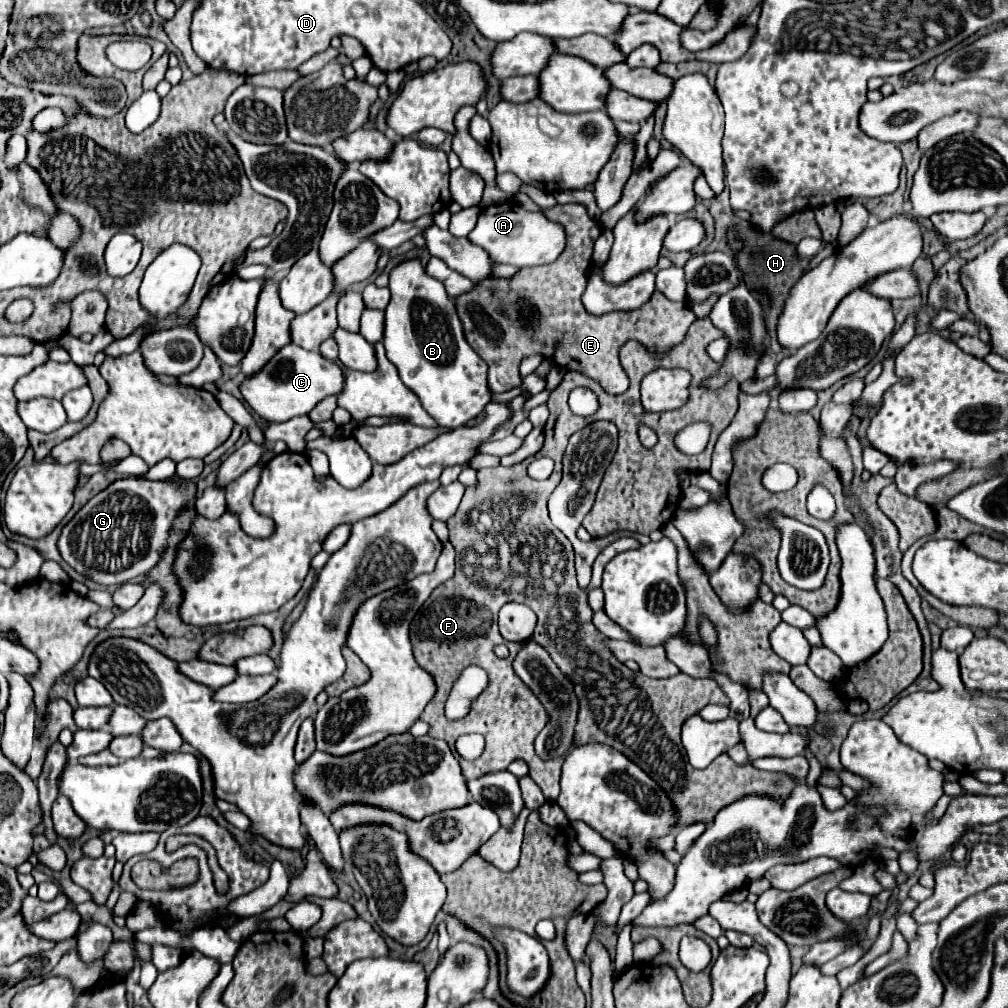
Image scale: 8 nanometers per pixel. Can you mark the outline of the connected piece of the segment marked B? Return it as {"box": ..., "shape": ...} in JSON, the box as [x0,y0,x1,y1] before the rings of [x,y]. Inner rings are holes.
{"box":[384,259,490,427],"shape":[[[406,259],[390,271],[390,291],[392,299],[386,307],[386,327],[384,327],[384,347],[386,357],[396,365],[400,379],[406,387],[416,391],[422,407],[444,427],[460,427],[468,419],[484,411],[490,401],[490,391],[486,383],[486,363],[476,355],[476,351],[466,343],[462,335],[462,323],[456,315],[454,299],[446,293],[444,285],[430,277],[420,263],[420,259]]]}

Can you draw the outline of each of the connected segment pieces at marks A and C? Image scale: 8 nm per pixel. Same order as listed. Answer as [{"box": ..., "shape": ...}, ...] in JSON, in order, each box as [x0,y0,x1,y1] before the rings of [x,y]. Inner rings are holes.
[{"box":[468,201,566,269],"shape":[[[516,201],[486,207],[480,213],[472,233],[468,233],[468,239],[478,247],[484,247],[484,251],[488,251],[492,261],[510,263],[518,269],[552,263],[566,247],[566,235],[558,223],[548,221],[542,213],[526,211]]]},{"box":[240,345,342,423],"shape":[[[298,345],[282,347],[274,359],[240,383],[240,393],[248,407],[268,423],[280,423],[298,415],[308,415],[324,397],[342,391],[342,369],[314,351],[304,351]]]}]

